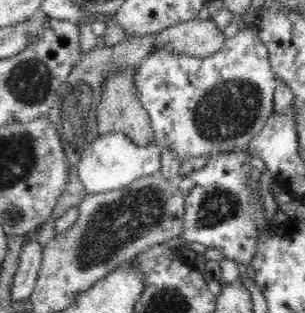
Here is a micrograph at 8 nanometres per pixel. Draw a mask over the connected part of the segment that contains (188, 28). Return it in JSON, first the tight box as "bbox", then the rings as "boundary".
{"bbox":[154,18,225,57],"boundary":[[[194,18],[167,27],[155,34],[154,50],[170,50],[189,57],[212,57],[225,42],[225,36],[214,20]]]}

